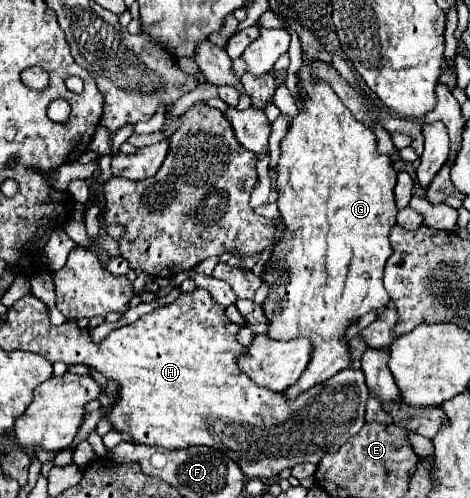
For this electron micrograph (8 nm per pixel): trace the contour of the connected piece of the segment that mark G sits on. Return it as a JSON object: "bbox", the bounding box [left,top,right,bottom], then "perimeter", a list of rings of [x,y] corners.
{"bbox":[261,22,397,400],"perimeter":[[[289,22],[289,26],[293,30],[297,30],[299,38],[301,38],[301,46],[303,46],[303,66],[299,68],[299,80],[303,82],[305,86],[305,112],[299,112],[299,116],[295,116],[291,120],[291,128],[287,132],[287,136],[281,140],[281,158],[279,158],[279,176],[277,176],[277,186],[281,188],[281,194],[279,194],[279,212],[283,216],[283,222],[285,222],[285,230],[283,230],[283,236],[273,244],[273,252],[271,252],[271,260],[267,262],[265,270],[263,270],[263,282],[269,286],[269,296],[265,298],[265,302],[261,304],[263,306],[263,312],[267,314],[267,320],[269,320],[269,330],[267,330],[267,338],[271,340],[295,340],[295,338],[309,338],[311,342],[311,360],[307,364],[307,370],[305,374],[293,384],[289,386],[285,394],[287,400],[295,400],[299,394],[303,394],[305,390],[309,390],[311,386],[319,384],[319,382],[325,382],[327,378],[335,376],[339,370],[345,370],[349,364],[351,364],[351,356],[349,356],[349,346],[347,346],[347,340],[345,340],[345,332],[349,326],[353,326],[355,322],[359,322],[361,316],[365,316],[367,312],[371,310],[377,310],[381,306],[387,306],[389,304],[389,294],[387,290],[383,288],[383,268],[385,268],[385,262],[389,260],[389,256],[393,254],[391,250],[391,242],[389,242],[389,232],[391,228],[395,226],[395,218],[397,218],[397,206],[395,206],[395,196],[393,196],[393,188],[395,188],[395,182],[397,182],[397,174],[395,174],[395,168],[393,168],[393,162],[389,160],[389,156],[383,156],[377,152],[377,138],[373,134],[371,128],[363,126],[361,122],[357,122],[353,118],[353,114],[343,106],[343,102],[337,98],[337,94],[331,90],[329,84],[313,84],[311,82],[311,70],[309,70],[309,64],[313,60],[323,60],[323,62],[331,62],[331,56],[329,52],[323,50],[323,46],[317,42],[317,38],[301,28],[299,24],[295,22]]]}

